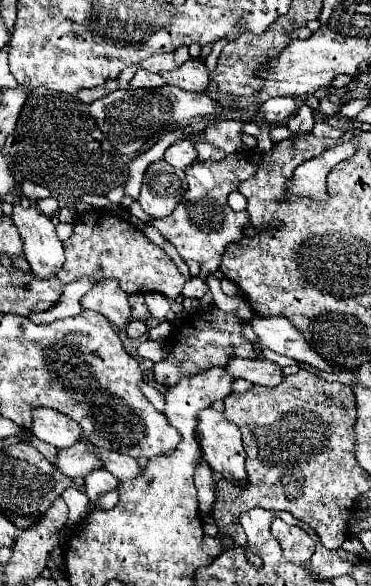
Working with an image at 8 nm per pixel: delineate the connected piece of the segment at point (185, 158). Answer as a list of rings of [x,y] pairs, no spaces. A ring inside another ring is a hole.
[[[188,139],[176,141],[174,145],[170,145],[170,149],[164,153],[164,159],[176,167],[176,169],[186,169],[188,165],[192,165],[198,157],[198,151],[194,149],[194,143]]]

